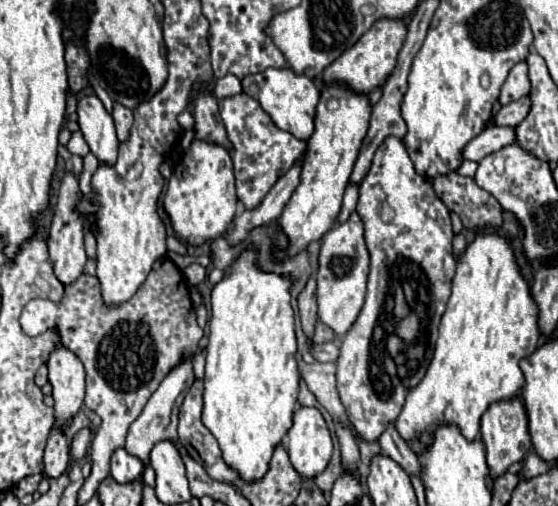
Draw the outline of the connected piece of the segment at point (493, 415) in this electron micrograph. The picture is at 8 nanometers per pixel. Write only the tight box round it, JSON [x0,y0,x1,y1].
[480,398,530,480]

